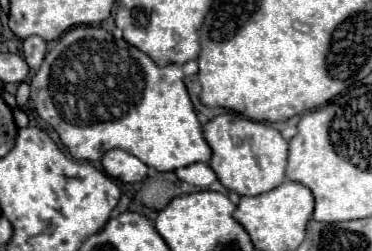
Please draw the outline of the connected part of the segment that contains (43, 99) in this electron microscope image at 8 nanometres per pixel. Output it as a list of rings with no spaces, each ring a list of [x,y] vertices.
[[[75,26],[55,42],[31,80],[31,100],[37,114],[55,128],[61,144],[77,160],[99,160],[111,148],[127,150],[159,172],[211,160],[211,148],[203,138],[201,124],[183,84],[181,66],[169,64],[159,68],[145,52],[129,46],[125,40],[117,44],[113,34],[99,26]]]

